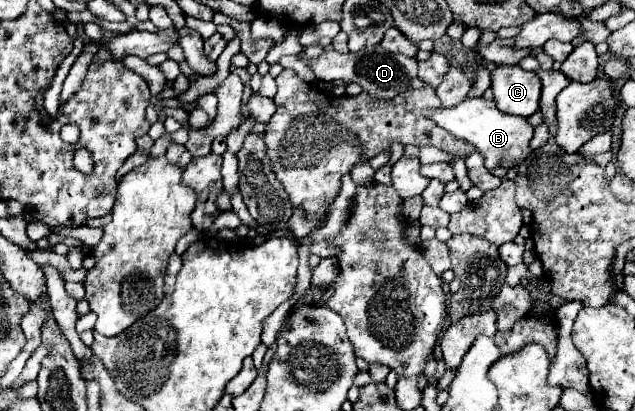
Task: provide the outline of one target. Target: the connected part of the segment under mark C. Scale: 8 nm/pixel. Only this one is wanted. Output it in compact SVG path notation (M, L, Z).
M496 67L492 71L492 89L496 107L508 115L530 117L538 111L540 79L532 71L514 67Z

